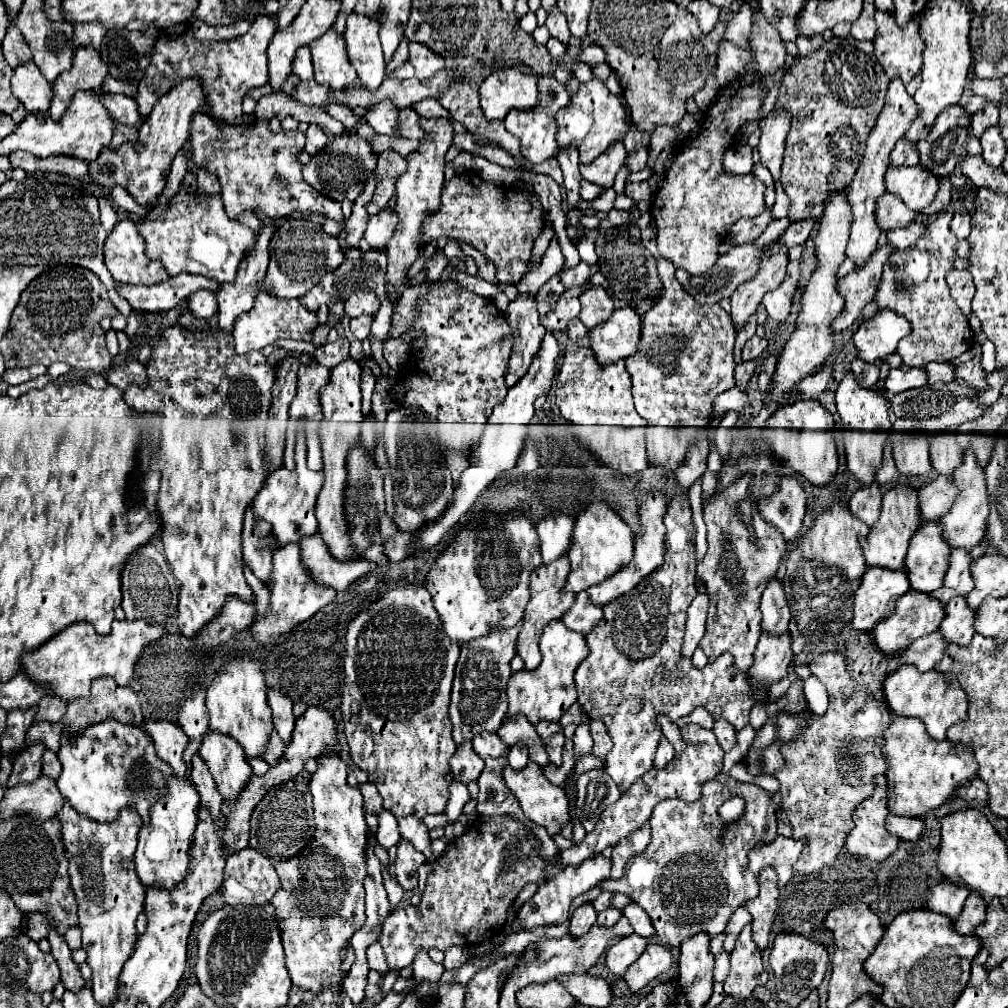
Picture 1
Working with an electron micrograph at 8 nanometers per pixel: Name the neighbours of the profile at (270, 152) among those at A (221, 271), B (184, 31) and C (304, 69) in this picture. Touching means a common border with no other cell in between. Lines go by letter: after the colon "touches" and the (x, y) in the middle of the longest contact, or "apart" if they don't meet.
A: touches (222, 202)
B: touches (224, 121)
C: apart

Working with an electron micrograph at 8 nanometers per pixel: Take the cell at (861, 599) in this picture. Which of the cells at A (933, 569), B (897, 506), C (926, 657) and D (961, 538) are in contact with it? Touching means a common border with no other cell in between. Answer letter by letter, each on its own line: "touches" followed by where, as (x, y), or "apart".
A: touches (908, 578)
B: touches (886, 567)
C: apart
D: apart

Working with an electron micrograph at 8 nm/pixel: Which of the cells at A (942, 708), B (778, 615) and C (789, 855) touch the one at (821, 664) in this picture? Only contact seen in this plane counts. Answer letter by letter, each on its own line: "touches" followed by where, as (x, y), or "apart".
A: touches (887, 707)
B: apart
C: touches (803, 850)

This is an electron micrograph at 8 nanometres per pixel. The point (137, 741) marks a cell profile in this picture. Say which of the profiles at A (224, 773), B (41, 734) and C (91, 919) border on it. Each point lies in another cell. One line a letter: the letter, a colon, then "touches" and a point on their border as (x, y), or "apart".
A: apart
B: touches (59, 742)
C: touches (81, 812)

